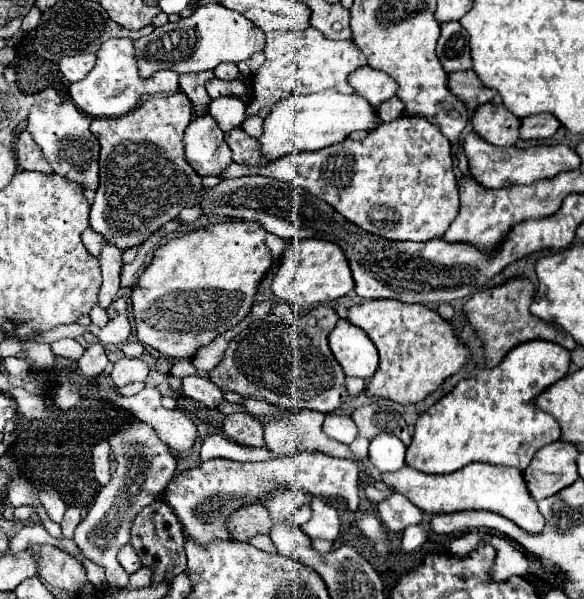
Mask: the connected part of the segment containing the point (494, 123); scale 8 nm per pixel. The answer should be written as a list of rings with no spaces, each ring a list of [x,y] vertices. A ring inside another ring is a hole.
[[[480,105],[472,117],[472,127],[484,141],[498,147],[518,141],[518,117],[504,105]]]

